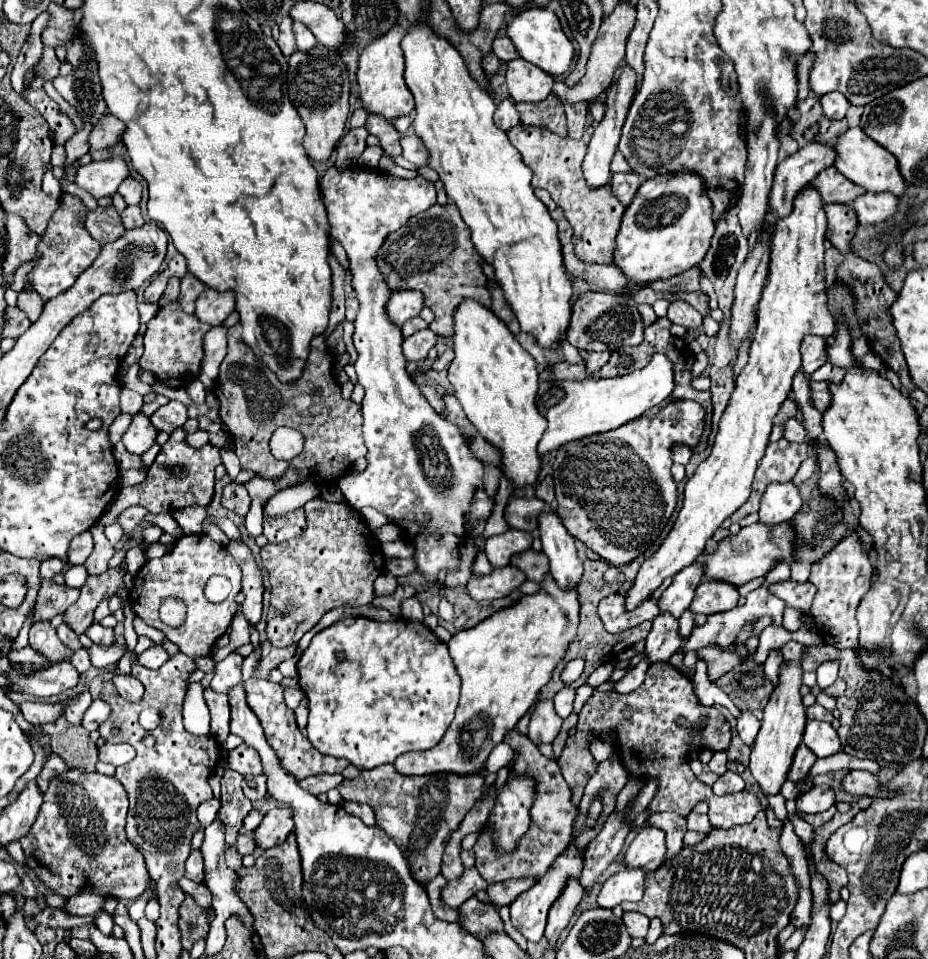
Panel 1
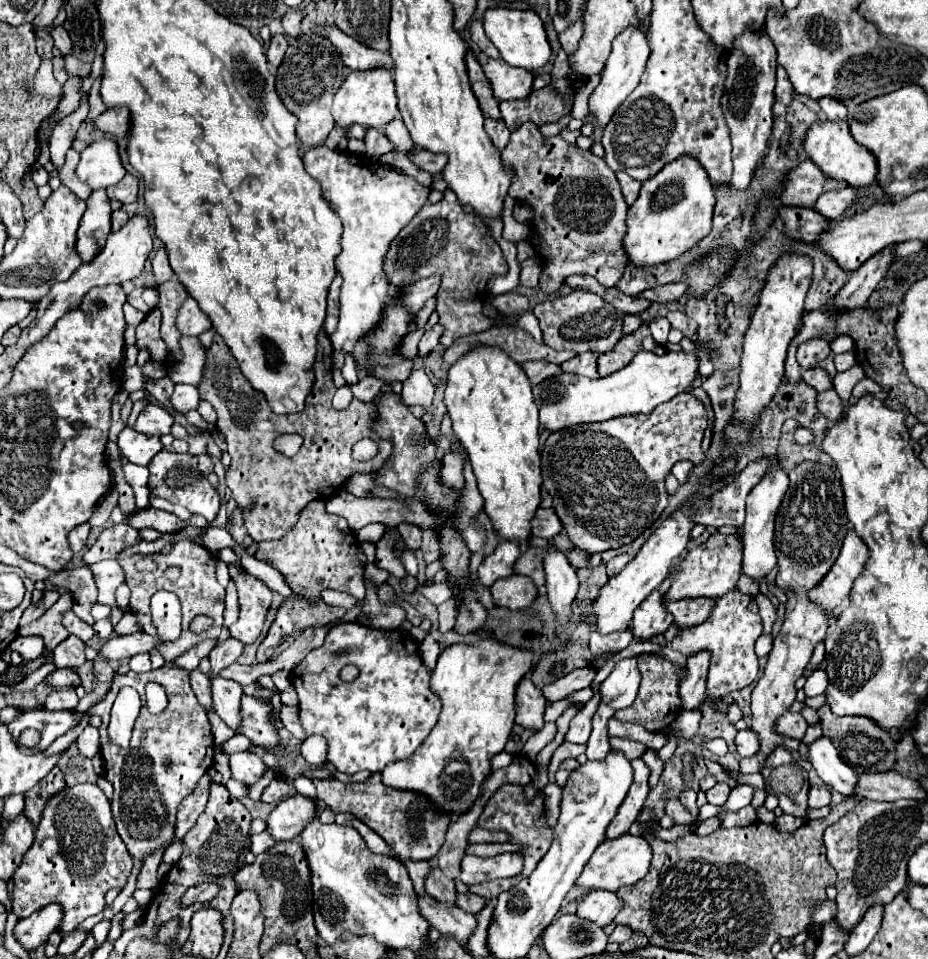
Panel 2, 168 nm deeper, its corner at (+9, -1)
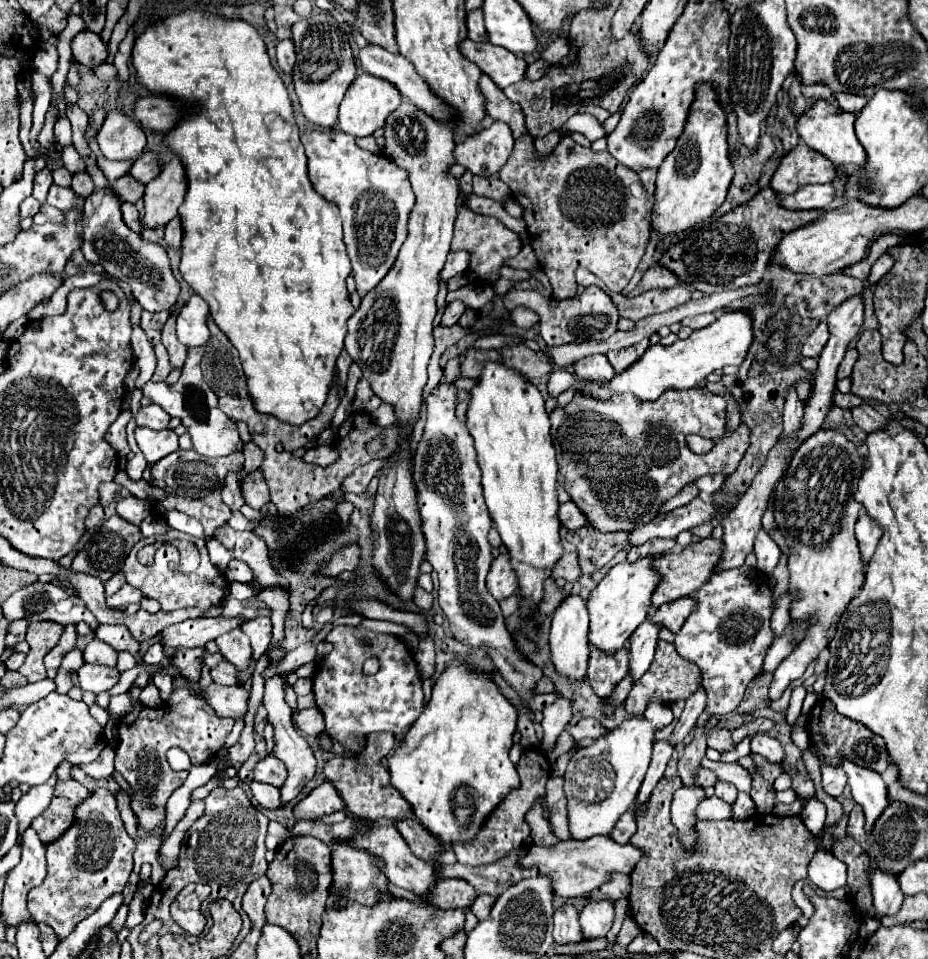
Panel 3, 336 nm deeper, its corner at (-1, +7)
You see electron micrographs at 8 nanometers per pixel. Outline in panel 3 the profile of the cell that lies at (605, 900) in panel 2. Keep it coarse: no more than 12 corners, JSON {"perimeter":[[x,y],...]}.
{"perimeter":[[611,900],[589,902],[581,910],[585,938],[601,938],[615,918]]}

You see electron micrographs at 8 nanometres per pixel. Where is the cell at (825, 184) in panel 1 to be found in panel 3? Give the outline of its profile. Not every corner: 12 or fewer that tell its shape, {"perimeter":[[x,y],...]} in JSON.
{"perimeter":[[799,142],[779,164],[771,188],[793,194],[833,182],[835,166]]}

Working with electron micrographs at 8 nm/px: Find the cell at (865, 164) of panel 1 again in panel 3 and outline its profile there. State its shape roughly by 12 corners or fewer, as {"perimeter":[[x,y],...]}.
{"perimeter":[[817,100],[797,122],[833,164],[867,164],[855,116]]}

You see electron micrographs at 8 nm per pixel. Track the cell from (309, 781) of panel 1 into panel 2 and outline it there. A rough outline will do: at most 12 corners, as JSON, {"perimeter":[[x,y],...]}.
{"perimeter":[[273,780],[261,802],[279,802],[289,794],[287,782]]}

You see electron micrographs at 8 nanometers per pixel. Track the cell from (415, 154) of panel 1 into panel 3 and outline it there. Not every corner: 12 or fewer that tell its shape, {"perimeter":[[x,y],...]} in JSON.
{"perimeter":[[503,122],[455,144],[473,174],[497,176],[515,144]]}

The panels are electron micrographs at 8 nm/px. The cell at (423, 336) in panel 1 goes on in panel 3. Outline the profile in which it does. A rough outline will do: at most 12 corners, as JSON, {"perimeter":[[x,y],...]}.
{"perimeter":[[459,300],[447,304],[441,318],[441,326],[457,324],[465,312],[463,302]]}

